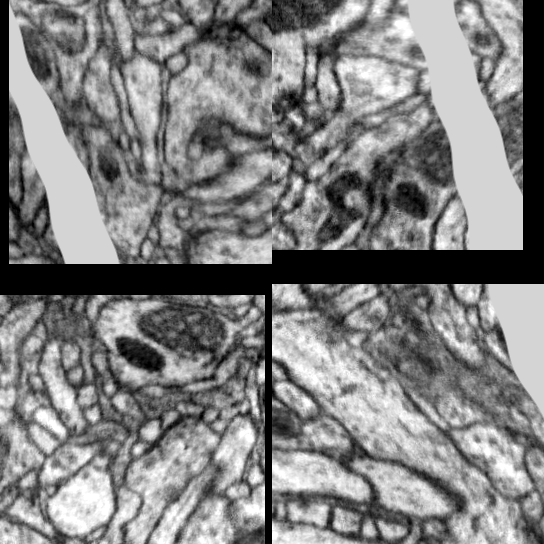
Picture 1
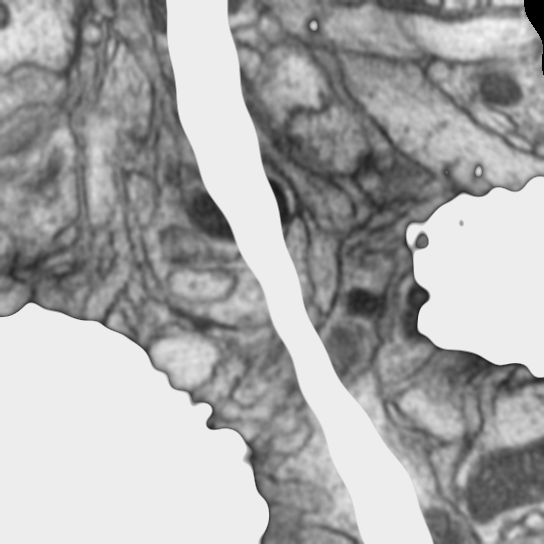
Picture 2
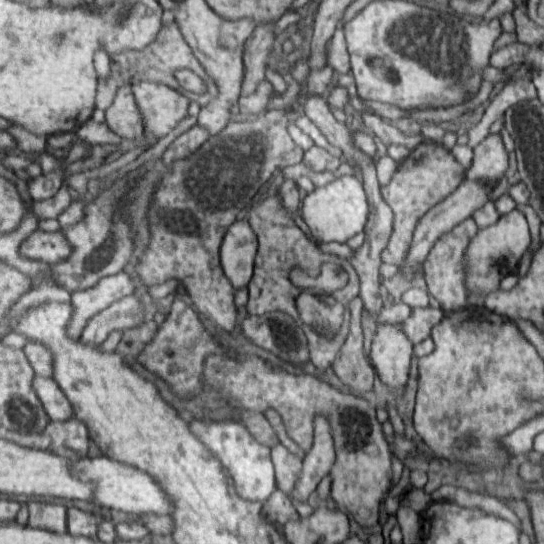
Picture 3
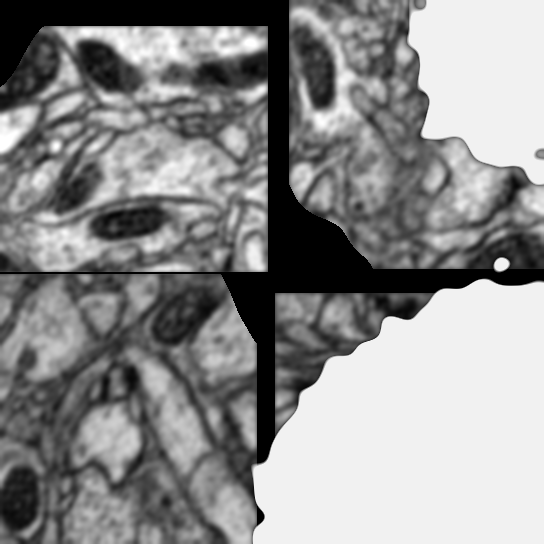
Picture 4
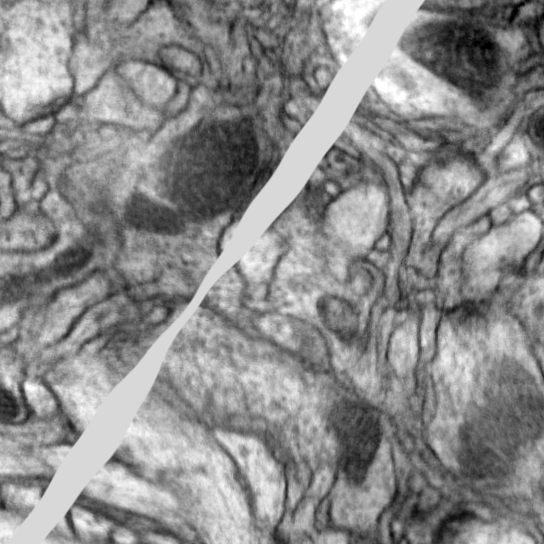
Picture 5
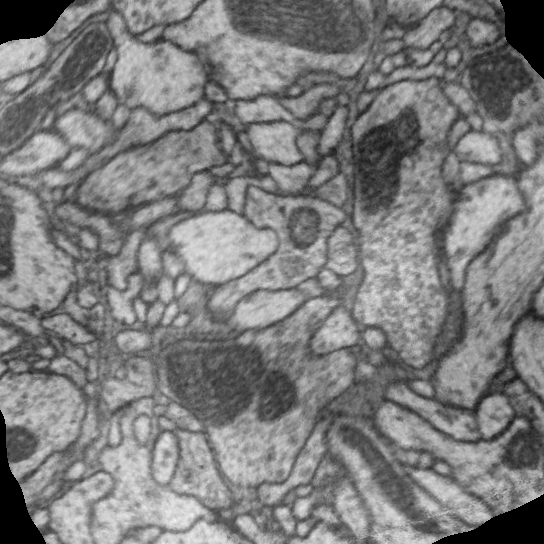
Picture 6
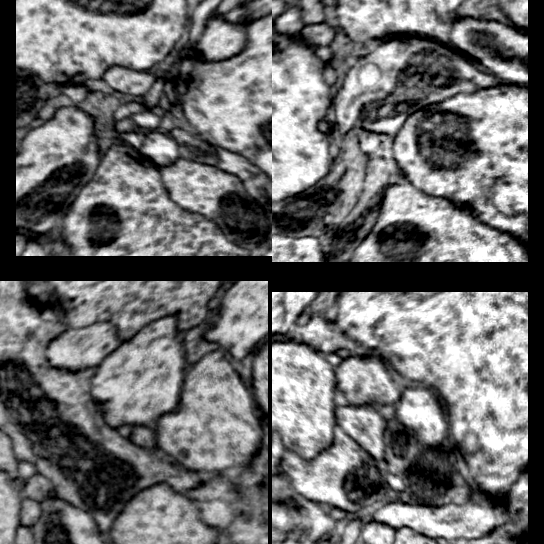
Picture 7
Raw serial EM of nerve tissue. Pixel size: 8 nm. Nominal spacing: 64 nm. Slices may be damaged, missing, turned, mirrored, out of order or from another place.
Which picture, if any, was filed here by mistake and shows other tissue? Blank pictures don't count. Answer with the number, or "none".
7

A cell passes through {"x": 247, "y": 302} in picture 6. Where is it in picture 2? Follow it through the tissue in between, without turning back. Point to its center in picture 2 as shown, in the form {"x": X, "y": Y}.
{"x": 322, "y": 251}

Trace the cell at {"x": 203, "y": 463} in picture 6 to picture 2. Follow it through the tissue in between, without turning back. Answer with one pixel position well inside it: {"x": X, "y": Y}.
{"x": 471, "y": 412}

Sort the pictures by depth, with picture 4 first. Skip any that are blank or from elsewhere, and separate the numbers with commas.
4, 2, 1, 3, 5, 6

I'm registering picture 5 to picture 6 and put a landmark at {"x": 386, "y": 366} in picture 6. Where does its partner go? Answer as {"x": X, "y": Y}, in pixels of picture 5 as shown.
{"x": 119, "y": 320}

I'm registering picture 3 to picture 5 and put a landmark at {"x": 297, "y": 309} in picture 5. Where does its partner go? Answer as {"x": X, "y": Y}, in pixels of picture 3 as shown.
{"x": 271, "y": 306}

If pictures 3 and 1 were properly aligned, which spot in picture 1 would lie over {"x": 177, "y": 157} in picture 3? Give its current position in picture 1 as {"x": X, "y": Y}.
{"x": 397, "y": 131}

